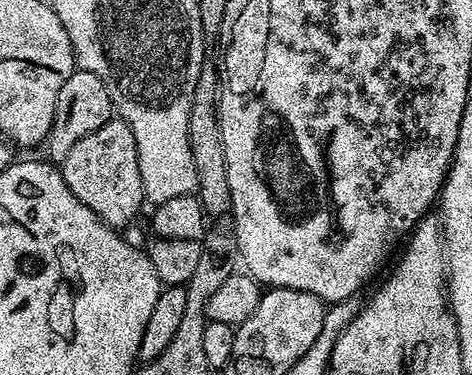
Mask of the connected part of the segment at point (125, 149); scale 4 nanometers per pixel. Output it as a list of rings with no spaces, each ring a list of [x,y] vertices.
[[[109,120],[97,127],[93,135],[77,139],[61,163],[61,172],[69,191],[73,191],[85,207],[92,209],[100,221],[116,231],[129,224],[138,215],[139,208],[145,205],[141,167],[137,163],[137,143],[125,120]]]

